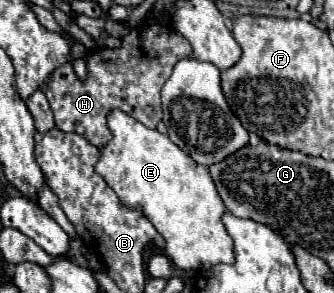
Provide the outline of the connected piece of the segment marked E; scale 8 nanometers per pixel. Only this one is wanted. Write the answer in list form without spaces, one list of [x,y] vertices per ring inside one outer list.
[[[112,110],[106,118],[108,130],[112,132],[112,140],[100,148],[100,158],[94,166],[94,170],[106,180],[106,184],[118,194],[120,202],[126,208],[140,208],[144,216],[152,222],[152,226],[158,230],[158,234],[166,240],[166,256],[182,270],[198,270],[198,268],[210,268],[214,264],[232,264],[234,262],[234,250],[232,250],[232,238],[228,236],[222,214],[224,214],[224,202],[220,200],[216,186],[212,182],[212,176],[206,166],[196,164],[184,150],[180,150],[166,134],[160,134],[158,130],[152,130],[138,120],[134,120],[130,114],[122,110]]]

